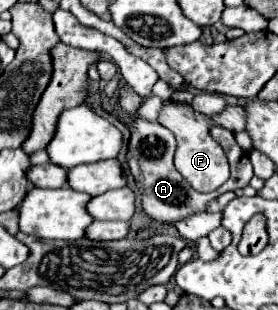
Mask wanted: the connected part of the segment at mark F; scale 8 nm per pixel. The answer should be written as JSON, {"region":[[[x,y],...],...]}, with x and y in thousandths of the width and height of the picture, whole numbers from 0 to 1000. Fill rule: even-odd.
{"region":[[[612,329],[583,348],[576,361],[576,400],[590,400],[604,419],[626,426],[633,452],[640,452],[640,484],[633,484],[633,510],[626,510],[626,529],[633,529],[633,548],[669,574],[669,587],[683,600],[698,600],[712,619],[755,619],[755,613],[777,613],[784,600],[799,600],[820,568],[827,568],[827,548],[820,548],[820,516],[813,516],[813,497],[806,484],[755,445],[755,413],[763,400],[784,400],[784,406],[813,406],[820,419],[835,426],[856,426],[856,419],[878,419],[878,342],[813,342],[799,368],[777,368],[777,374],[741,374],[741,368],[719,368],[705,361],[691,342],[676,335],[640,335],[640,329]]]}

